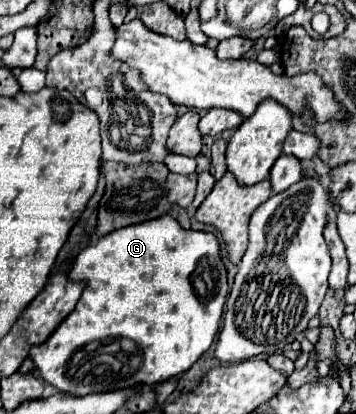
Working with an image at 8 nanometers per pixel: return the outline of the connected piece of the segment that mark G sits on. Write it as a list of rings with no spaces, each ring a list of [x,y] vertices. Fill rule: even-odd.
[[[162,216],[158,220],[118,228],[106,236],[102,236],[98,242],[86,246],[74,260],[68,276],[78,276],[78,280],[86,282],[84,292],[74,308],[74,312],[54,330],[54,334],[40,346],[34,346],[30,350],[30,358],[40,372],[42,380],[56,390],[70,394],[70,396],[88,396],[88,394],[100,394],[100,392],[114,392],[122,388],[132,388],[132,386],[154,386],[160,382],[166,382],[182,372],[186,372],[214,342],[214,336],[220,330],[220,320],[222,320],[222,310],[228,294],[228,282],[226,282],[226,268],[220,260],[220,248],[218,240],[210,232],[196,232],[196,230],[184,230],[172,216]]]

